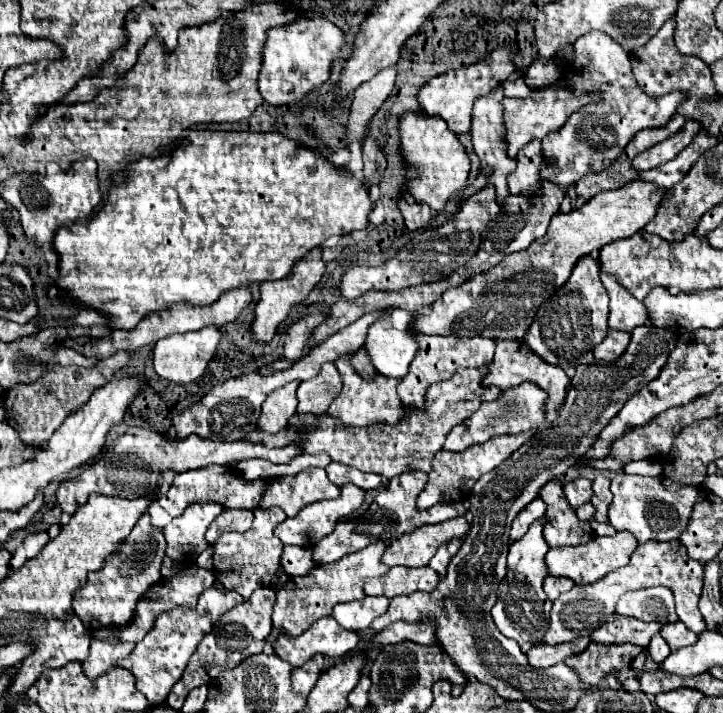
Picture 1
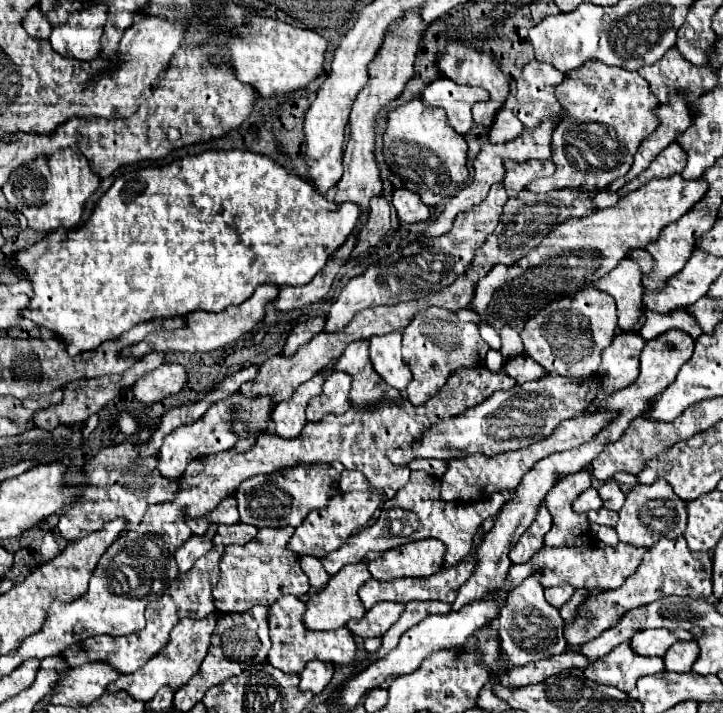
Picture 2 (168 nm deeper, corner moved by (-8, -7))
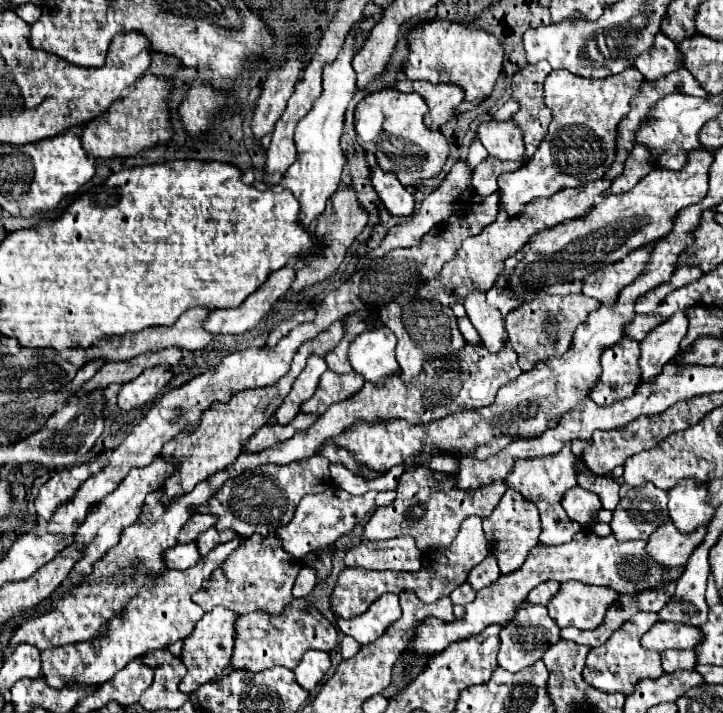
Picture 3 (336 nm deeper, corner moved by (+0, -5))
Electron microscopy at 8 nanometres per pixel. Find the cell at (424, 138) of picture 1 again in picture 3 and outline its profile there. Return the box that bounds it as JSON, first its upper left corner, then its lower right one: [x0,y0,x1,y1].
[355,89,449,189]

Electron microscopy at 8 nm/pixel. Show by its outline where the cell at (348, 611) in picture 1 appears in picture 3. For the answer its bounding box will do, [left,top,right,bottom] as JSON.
[337,595,401,645]

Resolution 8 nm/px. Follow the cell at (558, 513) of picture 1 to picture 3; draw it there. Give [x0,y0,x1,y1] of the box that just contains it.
[505,445,581,545]

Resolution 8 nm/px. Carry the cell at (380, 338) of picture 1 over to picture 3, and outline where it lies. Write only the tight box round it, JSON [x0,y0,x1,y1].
[349,325,399,385]

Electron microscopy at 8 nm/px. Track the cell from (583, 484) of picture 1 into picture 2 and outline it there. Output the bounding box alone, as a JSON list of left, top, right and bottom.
[573,487,603,513]

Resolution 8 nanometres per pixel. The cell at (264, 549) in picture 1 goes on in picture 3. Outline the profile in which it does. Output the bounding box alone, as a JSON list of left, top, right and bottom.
[193,533,301,615]

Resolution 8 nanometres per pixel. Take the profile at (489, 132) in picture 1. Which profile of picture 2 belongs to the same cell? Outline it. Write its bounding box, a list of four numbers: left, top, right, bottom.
[437,41,509,115]

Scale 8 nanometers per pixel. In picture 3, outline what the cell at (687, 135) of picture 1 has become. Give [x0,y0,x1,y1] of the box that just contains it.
[607,145,657,195]

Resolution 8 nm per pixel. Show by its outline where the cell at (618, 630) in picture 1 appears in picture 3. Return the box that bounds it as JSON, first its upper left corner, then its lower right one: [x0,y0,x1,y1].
[641,623,701,651]

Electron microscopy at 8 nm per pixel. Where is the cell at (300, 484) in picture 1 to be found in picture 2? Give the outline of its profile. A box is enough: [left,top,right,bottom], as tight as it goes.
[233,463,339,527]

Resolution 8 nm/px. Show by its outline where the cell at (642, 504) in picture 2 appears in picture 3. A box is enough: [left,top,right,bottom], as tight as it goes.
[611,483,669,541]

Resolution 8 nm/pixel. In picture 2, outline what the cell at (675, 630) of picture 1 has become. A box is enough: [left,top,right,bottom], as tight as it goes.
[663,641,699,673]

